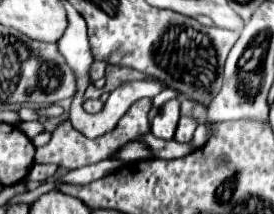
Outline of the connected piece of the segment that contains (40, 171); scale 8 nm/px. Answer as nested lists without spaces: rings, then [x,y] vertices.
[[[35,165],[29,173],[29,179],[31,181],[47,181],[57,173],[57,169],[59,169],[57,165]]]

